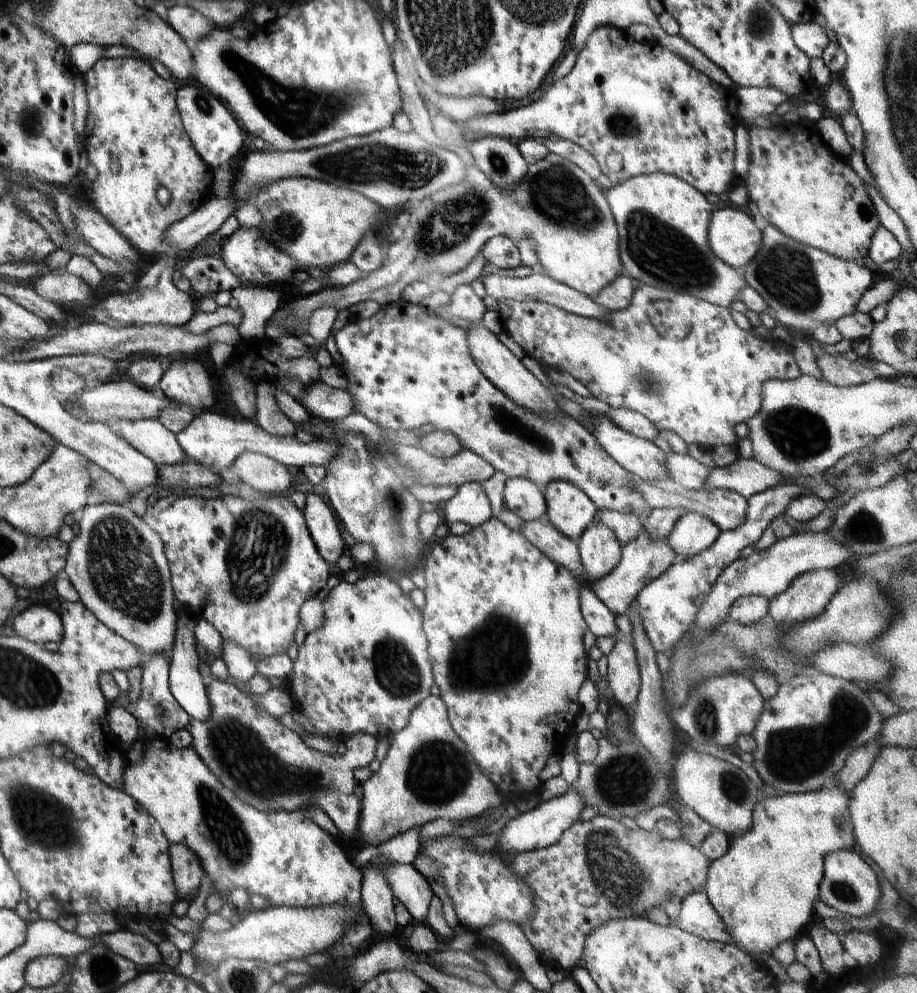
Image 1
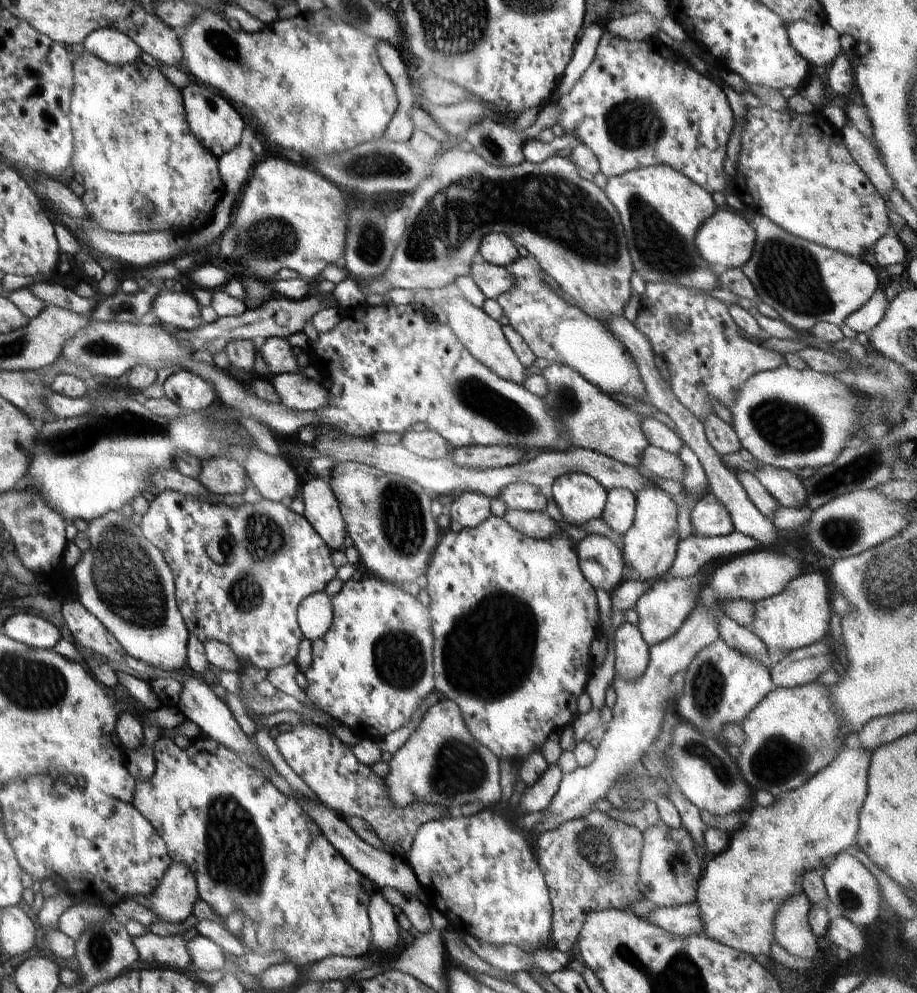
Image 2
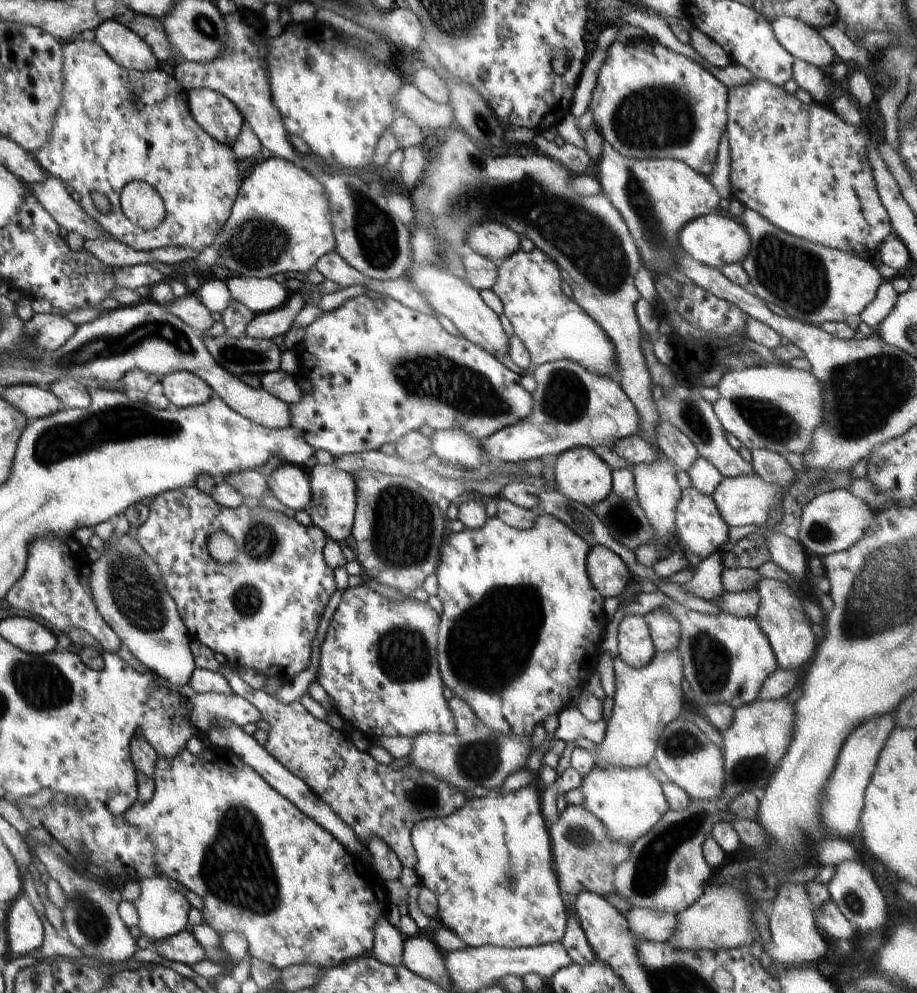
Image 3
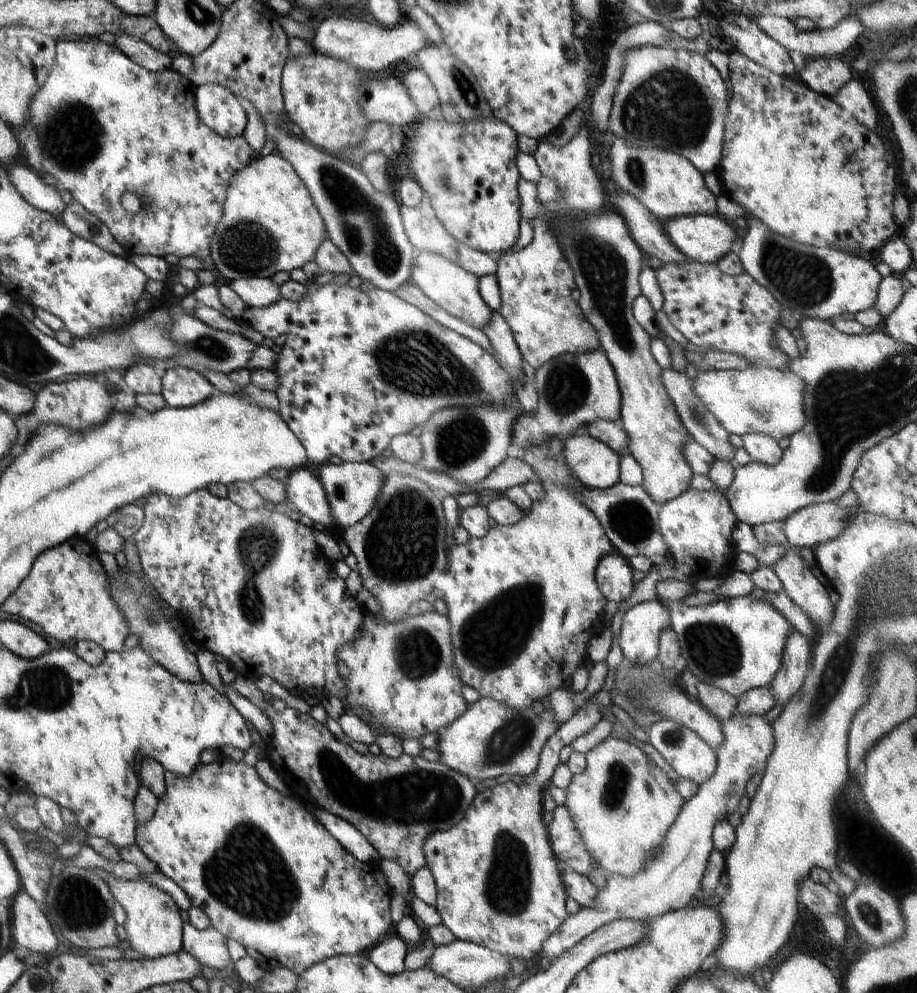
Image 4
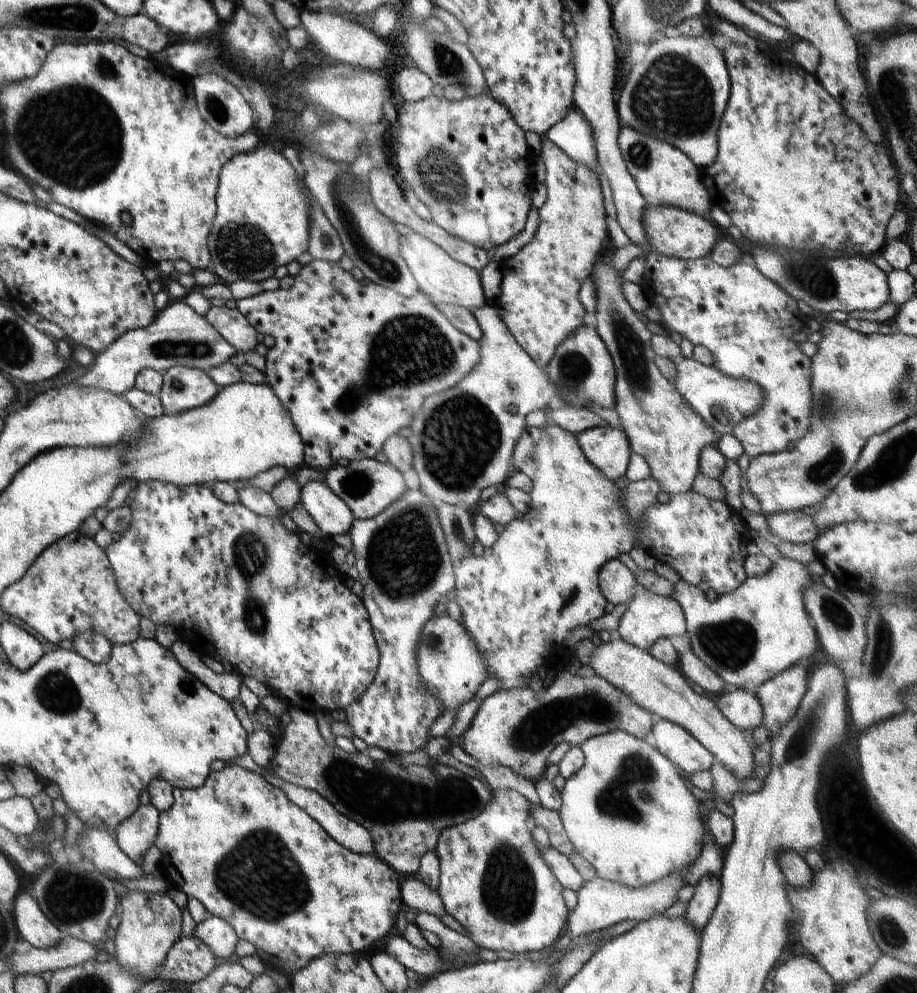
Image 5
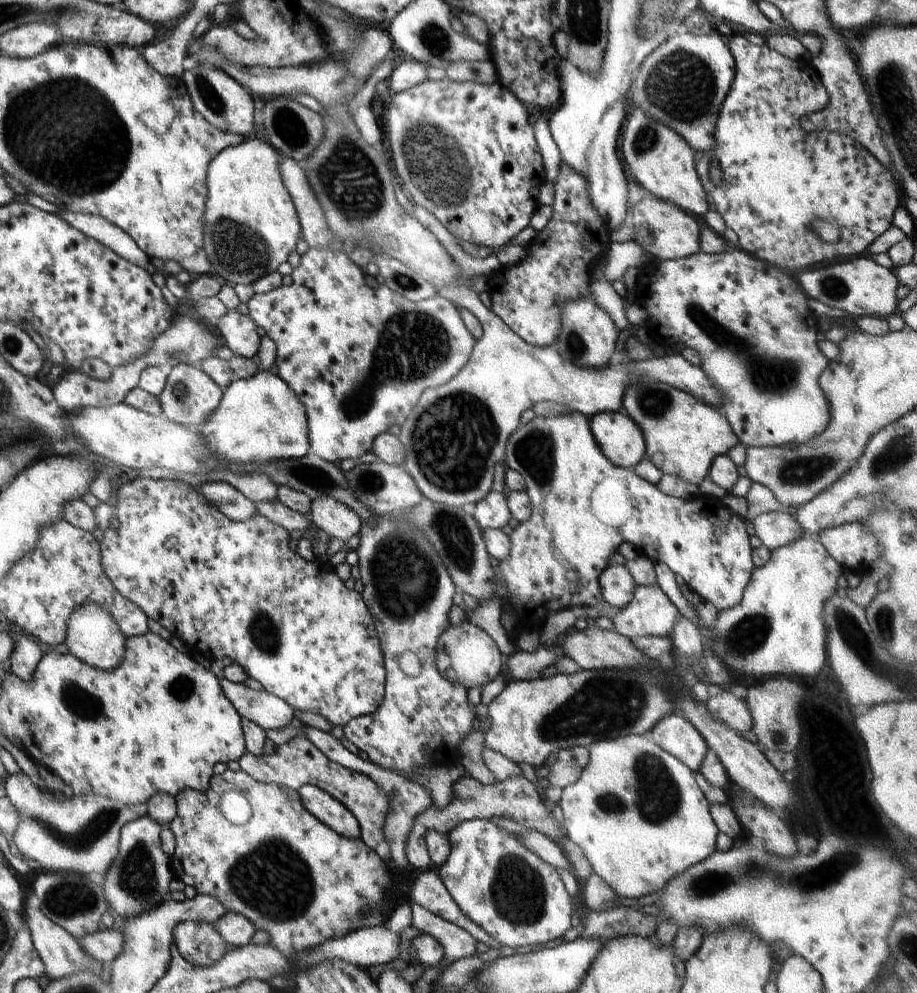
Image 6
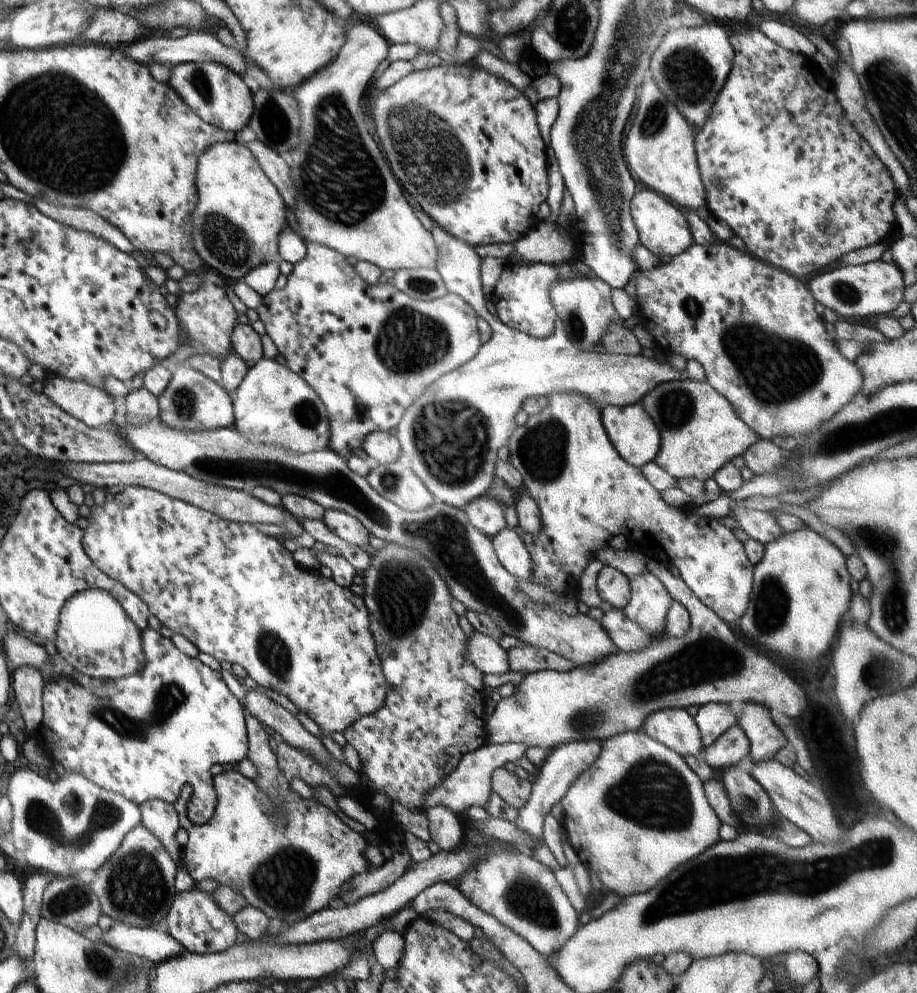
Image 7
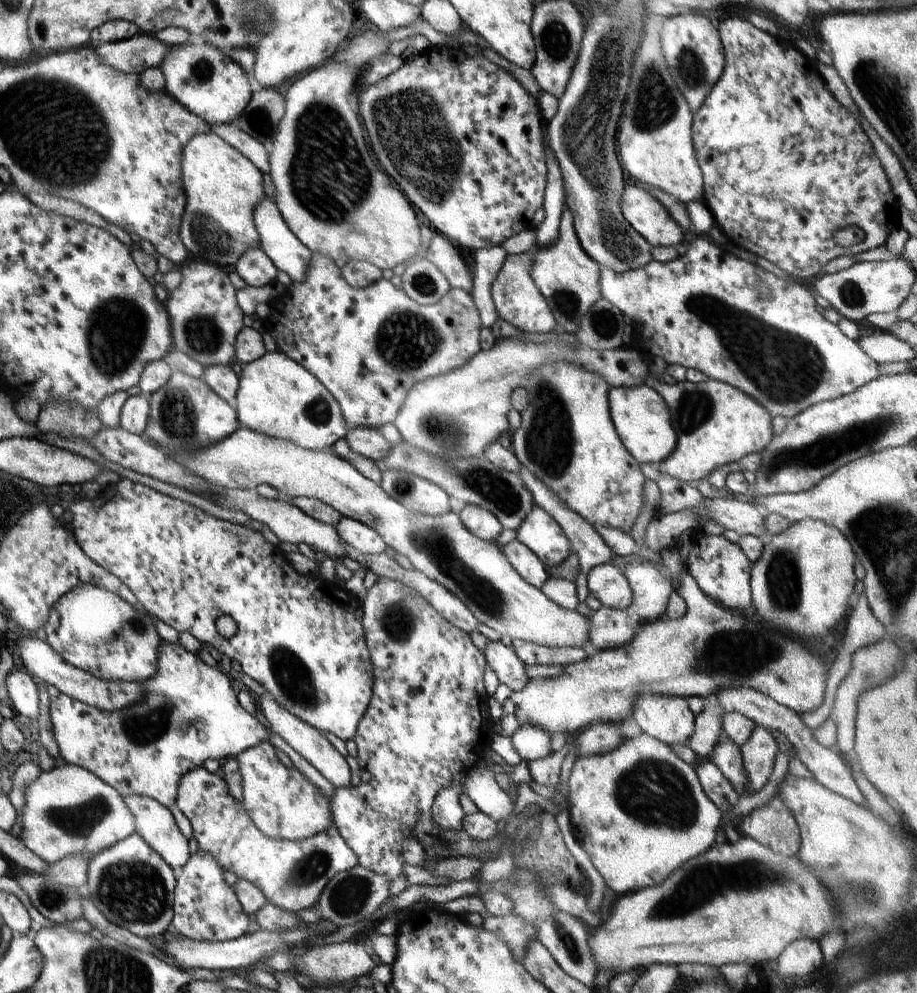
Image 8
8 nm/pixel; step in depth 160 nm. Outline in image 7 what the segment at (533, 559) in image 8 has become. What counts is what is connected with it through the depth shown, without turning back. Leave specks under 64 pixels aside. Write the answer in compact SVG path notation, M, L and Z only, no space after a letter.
M506 527L491 538L493 549L502 566L517 580L533 580L532 561L523 540Z

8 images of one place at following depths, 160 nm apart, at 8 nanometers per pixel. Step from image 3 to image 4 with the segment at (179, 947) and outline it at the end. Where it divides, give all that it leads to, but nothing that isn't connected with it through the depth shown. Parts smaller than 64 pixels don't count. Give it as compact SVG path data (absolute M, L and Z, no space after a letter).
M190 923L183 926L182 949L199 960L203 966L223 969L230 964L226 941L227 938L212 926L205 931L199 931Z

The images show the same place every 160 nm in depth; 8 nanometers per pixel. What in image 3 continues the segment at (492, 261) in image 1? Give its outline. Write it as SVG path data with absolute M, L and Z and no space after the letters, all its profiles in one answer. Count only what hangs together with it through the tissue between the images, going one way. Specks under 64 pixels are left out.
M488 221L469 228L465 242L480 256L495 262L512 256L521 248L520 236L503 224Z

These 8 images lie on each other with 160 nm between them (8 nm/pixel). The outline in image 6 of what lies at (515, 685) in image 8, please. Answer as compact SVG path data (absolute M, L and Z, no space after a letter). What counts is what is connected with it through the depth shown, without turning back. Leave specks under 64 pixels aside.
M466 621L458 626L450 625L438 638L436 648L436 668L444 678L462 684L470 689L484 687L501 674L505 668L506 658L500 653L496 642L480 627Z

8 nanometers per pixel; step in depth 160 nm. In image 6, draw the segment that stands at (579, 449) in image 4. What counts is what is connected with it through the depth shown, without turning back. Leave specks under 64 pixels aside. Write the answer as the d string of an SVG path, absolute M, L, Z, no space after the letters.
M626 413L594 415L589 427L602 454L616 467L632 469L645 457L642 431Z

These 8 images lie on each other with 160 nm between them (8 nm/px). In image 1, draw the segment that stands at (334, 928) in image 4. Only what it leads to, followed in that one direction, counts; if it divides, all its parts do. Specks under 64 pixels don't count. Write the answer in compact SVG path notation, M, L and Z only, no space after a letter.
M156 737L146 741L143 744L142 756L134 761L133 764L130 760L126 760L126 766L123 768L123 785L122 790L129 794L136 802L139 802L146 810L158 821L163 833L170 843L178 843L190 847L190 850L197 854L198 860L201 862L203 869L208 874L213 882L215 891L218 891L224 896L228 895L228 892L236 887L242 886L247 888L247 892L251 894L259 894L262 898L265 898L269 904L274 907L298 907L298 908L312 908L324 905L344 905L345 907L352 907L357 912L357 918L353 921L349 929L345 932L345 935L327 952L330 952L333 956L333 960L342 956L349 956L354 954L363 942L366 942L372 935L372 924L369 922L366 914L364 914L361 905L361 888L363 881L363 869L359 869L346 854L345 848L340 846L335 838L328 834L324 829L321 829L311 818L304 812L304 810L298 809L297 811L278 811L272 814L264 814L254 807L242 802L230 789L224 788L220 784L220 781L214 776L214 773L200 760L196 751L190 746L185 749L178 749L172 743L163 739L162 737Z

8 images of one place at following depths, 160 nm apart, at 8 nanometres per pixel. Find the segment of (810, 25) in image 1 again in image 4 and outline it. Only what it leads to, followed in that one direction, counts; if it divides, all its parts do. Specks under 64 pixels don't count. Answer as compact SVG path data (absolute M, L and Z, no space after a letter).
M852 12L831 29L815 29L813 31L801 31L794 24L793 19L776 15L761 15L755 21L767 35L770 35L787 51L790 53L800 53L800 55L810 59L843 56L843 52L846 52L853 44L856 44L856 38L864 32L865 28L865 26L859 22L857 14Z

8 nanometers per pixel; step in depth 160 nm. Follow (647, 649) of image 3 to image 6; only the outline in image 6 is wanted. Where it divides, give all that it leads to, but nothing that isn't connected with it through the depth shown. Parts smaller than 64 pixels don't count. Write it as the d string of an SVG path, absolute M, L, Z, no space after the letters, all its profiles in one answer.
M638 585L630 604L616 614L612 623L614 631L628 639L632 636L670 637L678 612L660 586Z

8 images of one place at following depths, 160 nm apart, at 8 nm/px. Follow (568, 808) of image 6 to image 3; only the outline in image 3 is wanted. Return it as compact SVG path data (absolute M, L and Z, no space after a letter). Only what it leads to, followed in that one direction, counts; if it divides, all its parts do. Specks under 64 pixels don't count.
M594 767L590 774L582 779L580 788L585 798L580 805L602 821L609 839L624 841L630 846L637 838L646 834L646 831L651 829L669 810L661 783L646 767L635 769L628 767L597 769Z

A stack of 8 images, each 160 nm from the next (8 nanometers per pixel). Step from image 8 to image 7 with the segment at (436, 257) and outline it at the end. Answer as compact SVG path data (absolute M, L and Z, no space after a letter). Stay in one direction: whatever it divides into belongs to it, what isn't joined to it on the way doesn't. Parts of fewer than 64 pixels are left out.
M433 225L431 234L438 254L436 270L444 280L447 293L464 298L492 330L492 338L480 346L474 358L432 382L424 396L406 410L396 428L395 438L401 452L408 457L414 474L426 482L436 501L462 509L486 494L490 482L496 478L497 453L508 445L516 428L514 418L522 402L530 396L578 392L590 396L602 411L606 406L638 403L662 383L689 380L685 371L658 362L647 352L633 356L580 350L568 339L560 318L556 318L554 333L547 338L535 338L505 326L485 307L480 256L456 236Z

